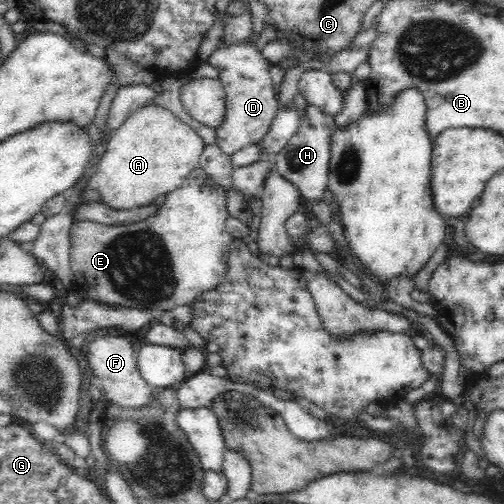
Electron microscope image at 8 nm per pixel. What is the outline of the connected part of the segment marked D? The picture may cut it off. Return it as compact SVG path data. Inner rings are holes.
M248 39L238 44L220 41L207 63L220 73L218 80L225 91L225 120L216 129L215 143L228 155L233 155L248 144L258 144L270 131L280 110L270 77L273 64Z

